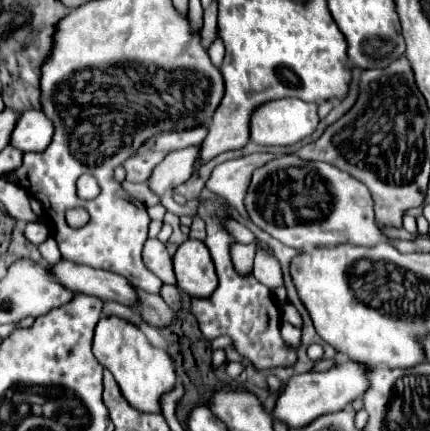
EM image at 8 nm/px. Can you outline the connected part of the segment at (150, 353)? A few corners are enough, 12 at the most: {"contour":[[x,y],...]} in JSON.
{"contour":[[101,318],[93,354],[143,414],[175,388],[175,368],[137,326]]}

